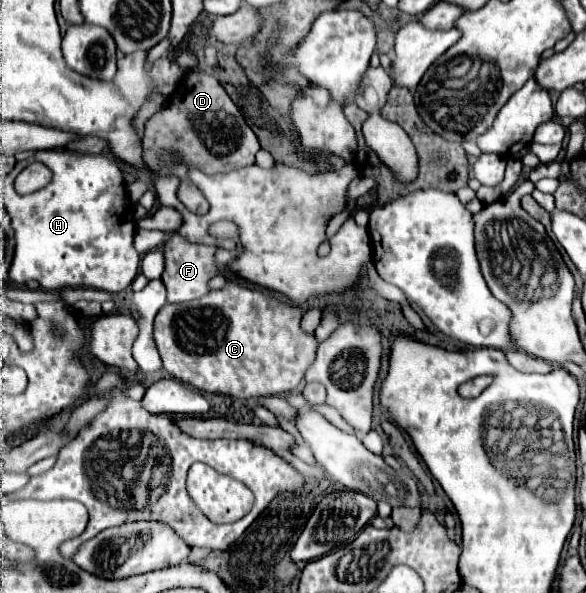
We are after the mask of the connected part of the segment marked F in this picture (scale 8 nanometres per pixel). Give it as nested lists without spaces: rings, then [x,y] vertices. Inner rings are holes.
[[[171,234],[165,242],[165,272],[161,276],[165,288],[167,288],[167,302],[179,304],[189,302],[201,296],[207,296],[211,292],[209,280],[219,274],[219,266],[215,262],[215,246],[207,244],[193,244],[185,240],[181,234]]]

